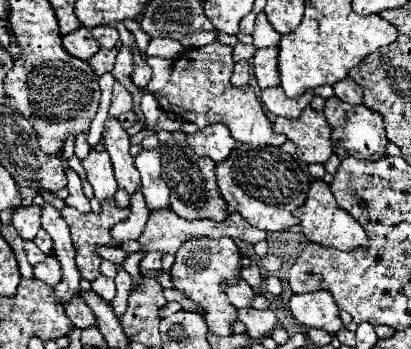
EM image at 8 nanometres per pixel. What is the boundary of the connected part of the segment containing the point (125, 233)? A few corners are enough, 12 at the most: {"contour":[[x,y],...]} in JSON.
{"contour":[[130,203],[126,221],[112,227],[112,239],[138,239],[148,209],[142,203]]}

